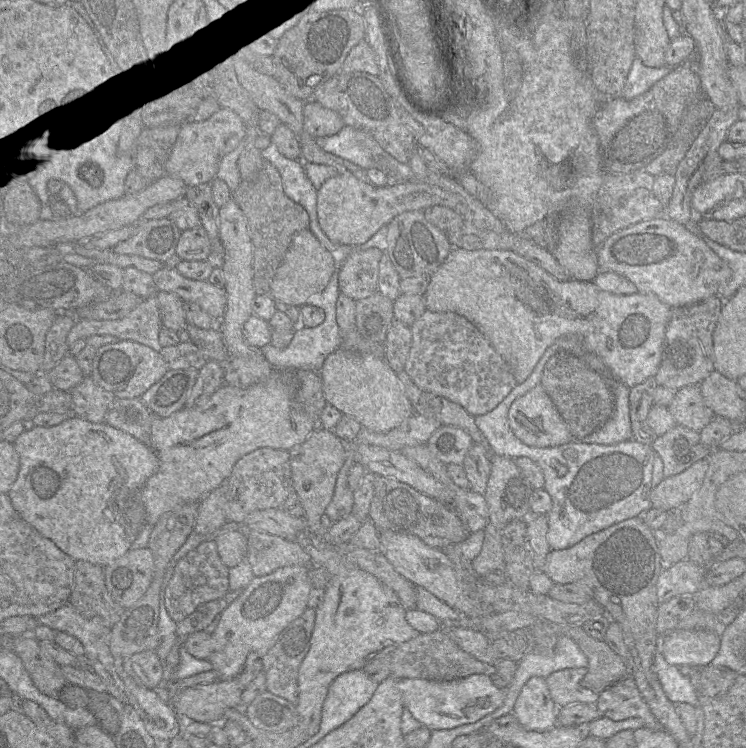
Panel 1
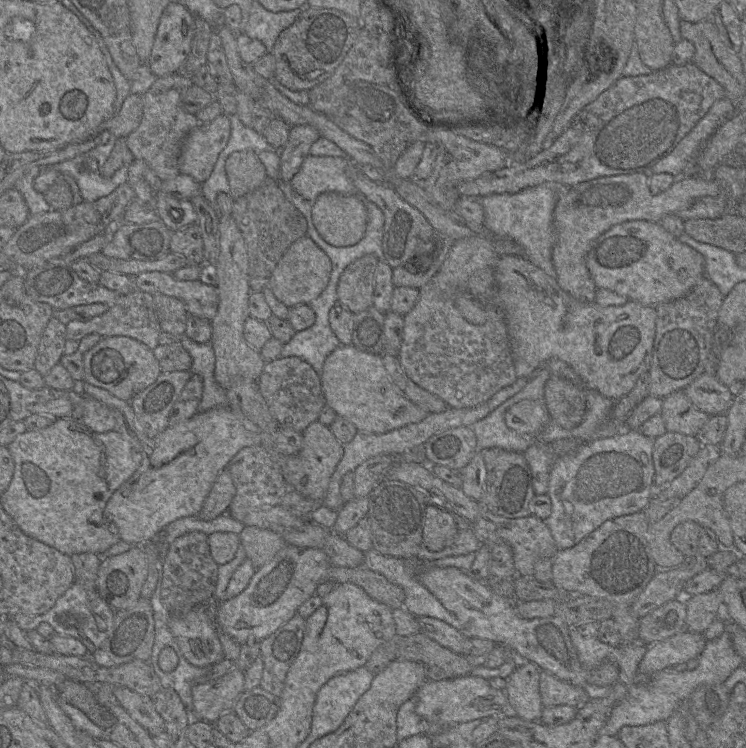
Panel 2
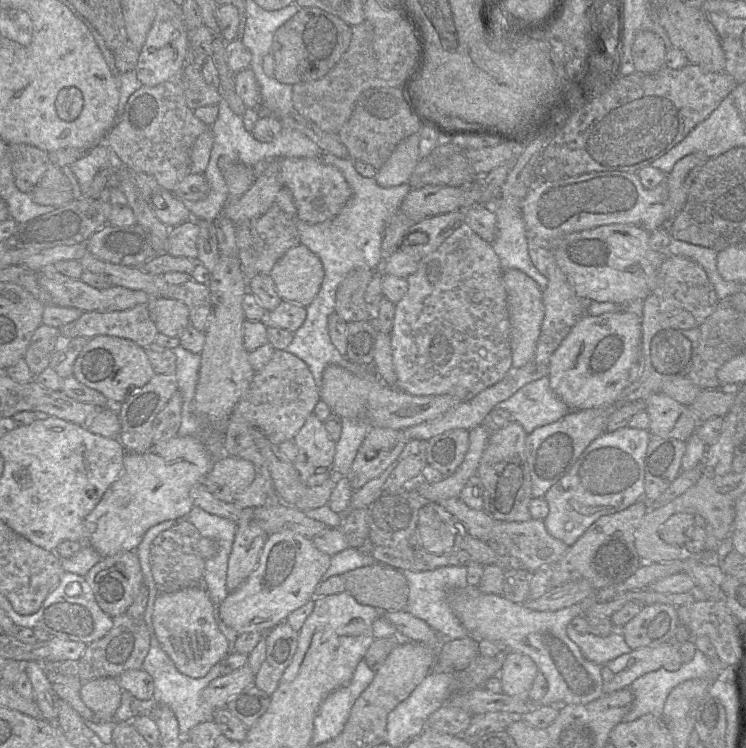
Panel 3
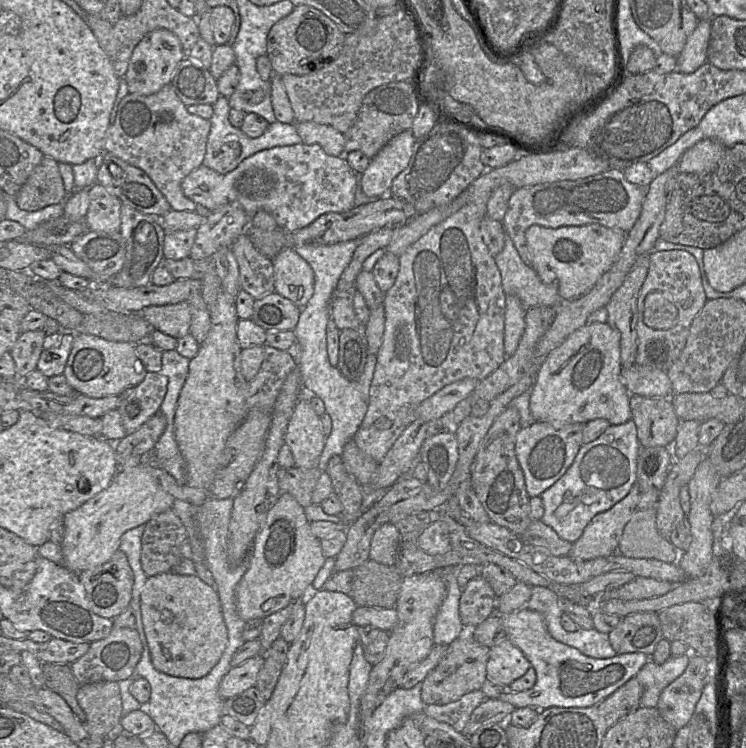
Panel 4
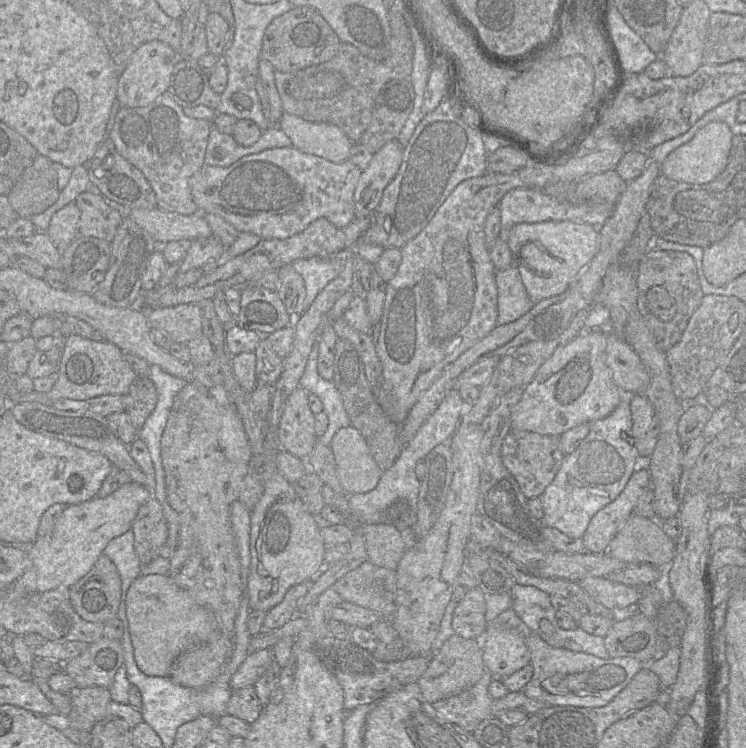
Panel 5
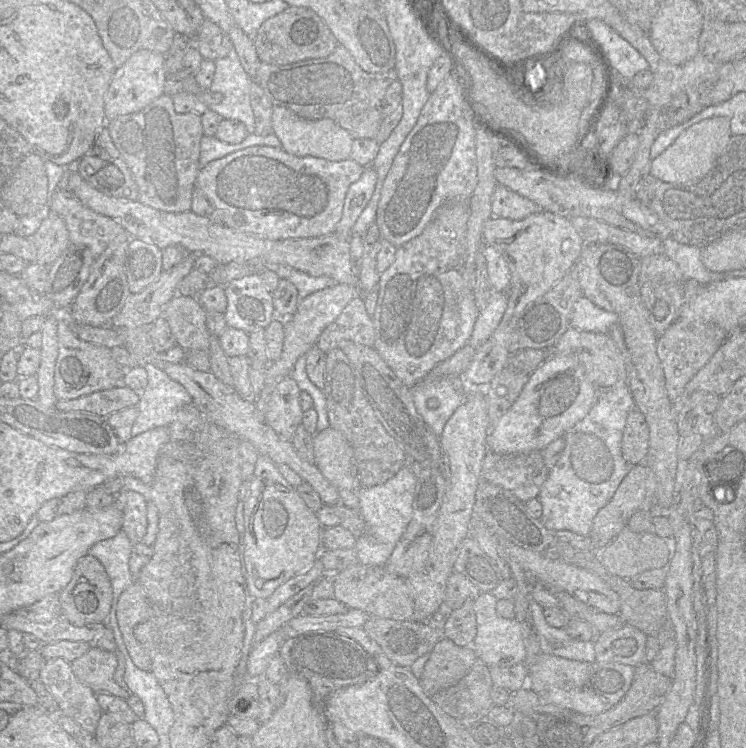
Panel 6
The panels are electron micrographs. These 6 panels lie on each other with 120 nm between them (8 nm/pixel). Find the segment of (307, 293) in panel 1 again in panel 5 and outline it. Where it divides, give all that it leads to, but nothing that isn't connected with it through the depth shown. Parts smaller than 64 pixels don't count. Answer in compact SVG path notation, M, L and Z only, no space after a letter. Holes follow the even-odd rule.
M287 264L277 270L278 288L277 294L285 305L287 312L293 316L299 316L305 310L306 288L301 275Z

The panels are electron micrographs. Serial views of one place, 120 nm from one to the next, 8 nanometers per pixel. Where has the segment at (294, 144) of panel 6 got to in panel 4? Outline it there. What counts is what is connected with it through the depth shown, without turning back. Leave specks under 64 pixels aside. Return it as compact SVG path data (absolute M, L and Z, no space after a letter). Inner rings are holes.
M298 122L296 129L303 144L317 144L326 154L334 157L344 156L345 136L330 125L315 122Z

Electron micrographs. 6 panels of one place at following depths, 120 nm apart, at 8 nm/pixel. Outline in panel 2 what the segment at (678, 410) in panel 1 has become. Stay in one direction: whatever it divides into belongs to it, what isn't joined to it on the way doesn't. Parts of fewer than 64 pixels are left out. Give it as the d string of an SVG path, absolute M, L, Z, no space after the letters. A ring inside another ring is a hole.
M684 390L663 398L659 413L668 432L696 436L710 416L694 406Z

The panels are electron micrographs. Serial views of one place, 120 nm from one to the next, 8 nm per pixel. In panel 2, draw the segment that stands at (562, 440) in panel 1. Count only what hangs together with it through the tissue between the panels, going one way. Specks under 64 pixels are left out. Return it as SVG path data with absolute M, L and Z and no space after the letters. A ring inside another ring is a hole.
M523 400L505 414L508 428L524 437L535 437L551 421L544 401Z

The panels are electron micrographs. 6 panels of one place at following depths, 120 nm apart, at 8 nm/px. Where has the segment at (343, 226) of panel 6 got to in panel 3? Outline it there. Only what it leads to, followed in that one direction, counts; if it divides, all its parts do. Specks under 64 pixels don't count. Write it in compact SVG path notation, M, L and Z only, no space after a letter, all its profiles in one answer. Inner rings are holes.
M419 132L402 140L373 177L383 188L407 183L419 162Z

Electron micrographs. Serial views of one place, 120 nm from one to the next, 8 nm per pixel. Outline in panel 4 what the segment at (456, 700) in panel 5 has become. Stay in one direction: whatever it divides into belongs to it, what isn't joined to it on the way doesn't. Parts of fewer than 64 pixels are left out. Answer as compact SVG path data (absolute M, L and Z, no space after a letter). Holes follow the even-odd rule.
M482 690L465 694L459 700L444 705L426 705L424 713L439 722L452 726L462 732L468 723L473 710L486 699Z

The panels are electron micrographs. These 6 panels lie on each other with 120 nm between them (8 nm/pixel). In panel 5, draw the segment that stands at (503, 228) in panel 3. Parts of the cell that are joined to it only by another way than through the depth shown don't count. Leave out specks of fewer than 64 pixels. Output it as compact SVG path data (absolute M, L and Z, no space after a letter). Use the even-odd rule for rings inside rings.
M515 266L496 271L497 325L511 323L527 313L534 305L529 298L520 273Z

